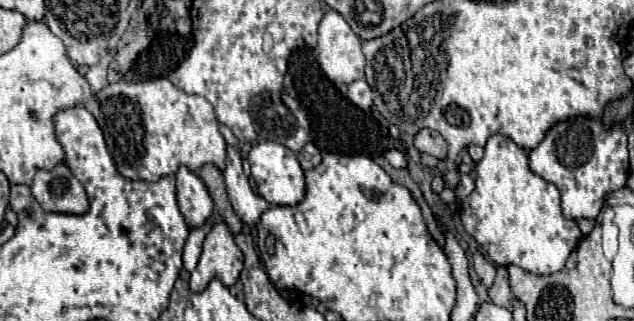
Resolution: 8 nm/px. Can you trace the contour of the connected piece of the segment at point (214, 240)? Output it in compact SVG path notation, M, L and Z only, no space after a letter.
M219 221L213 225L203 243L197 269L191 273L191 291L203 291L211 279L221 279L225 287L231 287L243 269L243 253L235 245L229 227Z

